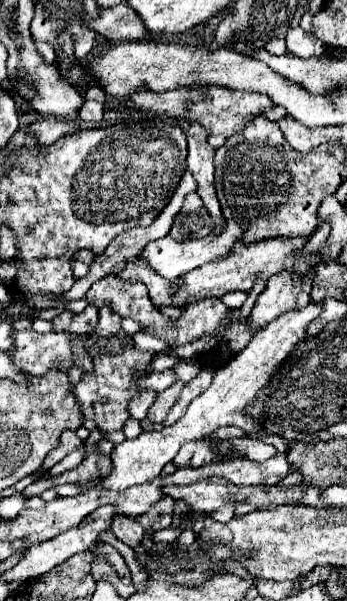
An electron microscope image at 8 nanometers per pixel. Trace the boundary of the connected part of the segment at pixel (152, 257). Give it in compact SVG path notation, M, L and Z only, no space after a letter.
M227 221L225 225L225 231L221 235L207 235L203 239L197 239L197 241L173 241L169 235L167 237L161 237L161 239L155 239L151 243L145 245L145 249L137 255L137 259L143 259L151 265L151 269L161 275L163 279L167 281L175 281L177 277L181 277L183 273L189 273L191 269L195 267L201 267L213 259L223 259L231 253L237 237L241 235L241 225L237 225L235 221Z

